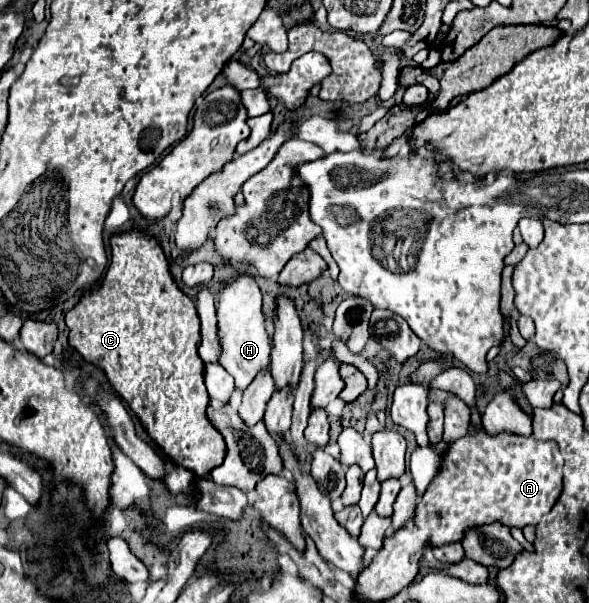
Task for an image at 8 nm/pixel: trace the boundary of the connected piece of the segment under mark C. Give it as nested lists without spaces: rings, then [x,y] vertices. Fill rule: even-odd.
[[[136,228],[116,232],[112,234],[110,248],[112,262],[102,282],[94,290],[84,292],[80,302],[66,314],[70,346],[78,350],[84,360],[100,366],[106,372],[114,392],[128,402],[146,432],[172,462],[188,468],[194,474],[210,474],[210,470],[220,466],[224,460],[224,440],[206,418],[208,392],[202,374],[204,362],[198,356],[200,320],[194,300],[178,288],[170,274],[168,258],[154,236],[146,238],[146,234],[140,234]]]

